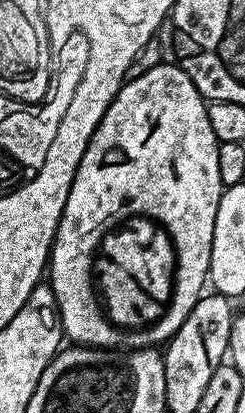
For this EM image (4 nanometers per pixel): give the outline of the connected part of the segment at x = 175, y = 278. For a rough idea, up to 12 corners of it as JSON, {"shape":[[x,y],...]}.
{"shape":[[178,63],[124,81],[51,244],[68,342],[170,341],[225,188]]}

